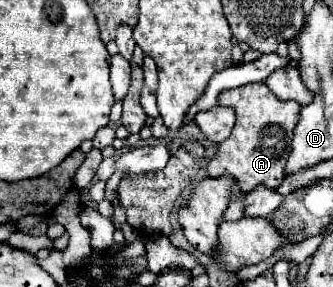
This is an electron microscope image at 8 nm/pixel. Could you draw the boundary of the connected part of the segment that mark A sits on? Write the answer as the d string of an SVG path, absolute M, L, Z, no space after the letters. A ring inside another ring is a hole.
M253 83L253 85L243 85L237 89L227 89L225 93L219 95L219 105L221 107L231 107L235 111L235 127L233 133L217 147L217 153L213 155L213 159L207 165L207 175L209 177L221 177L221 175L231 175L239 189L243 193L253 191L257 185L265 185L269 189L275 189L277 185L281 185L283 177L285 177L285 161L289 157L289 141L293 139L293 129L297 123L297 113L299 113L299 105L293 101L277 101L273 97L273 93L269 93L269 89L265 89L263 83Z

